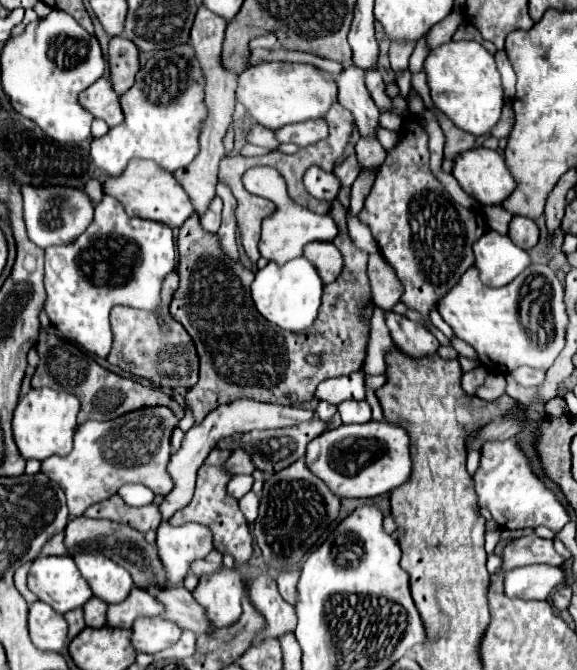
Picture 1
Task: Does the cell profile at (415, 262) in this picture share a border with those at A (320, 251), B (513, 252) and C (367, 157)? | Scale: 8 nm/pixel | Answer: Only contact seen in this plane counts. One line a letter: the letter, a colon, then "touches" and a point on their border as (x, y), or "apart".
A: apart
B: touches (474, 243)
C: touches (384, 159)

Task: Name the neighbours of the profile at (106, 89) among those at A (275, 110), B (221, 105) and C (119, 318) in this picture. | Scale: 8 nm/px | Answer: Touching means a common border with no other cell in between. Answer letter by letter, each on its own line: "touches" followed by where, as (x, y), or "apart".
A: apart
B: apart
C: apart

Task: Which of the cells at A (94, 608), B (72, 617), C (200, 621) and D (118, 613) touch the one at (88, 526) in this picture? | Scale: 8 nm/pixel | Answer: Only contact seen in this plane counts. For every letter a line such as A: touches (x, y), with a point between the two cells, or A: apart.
A: apart
B: apart
C: touches (161, 588)
D: touches (145, 589)

